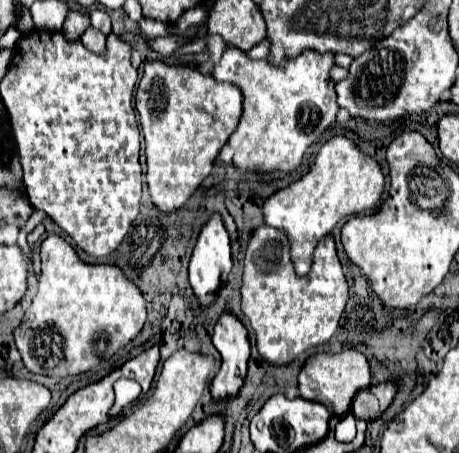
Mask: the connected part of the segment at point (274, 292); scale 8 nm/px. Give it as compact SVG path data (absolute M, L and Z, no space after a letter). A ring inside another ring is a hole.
M260 226L252 232L244 258L242 312L248 316L262 360L288 364L310 346L326 344L340 322L348 300L348 282L332 234L322 238L310 274L298 276L290 258L290 240L282 230Z

